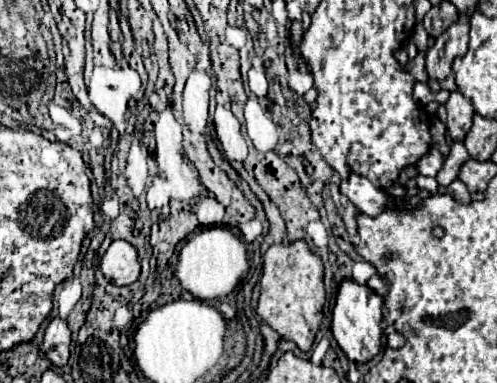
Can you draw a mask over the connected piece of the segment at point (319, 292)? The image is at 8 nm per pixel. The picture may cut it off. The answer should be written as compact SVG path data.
M296 240L288 246L270 246L264 254L258 316L282 338L294 342L302 352L310 350L322 322L322 306L326 300L322 276L322 260L310 252L304 240Z

